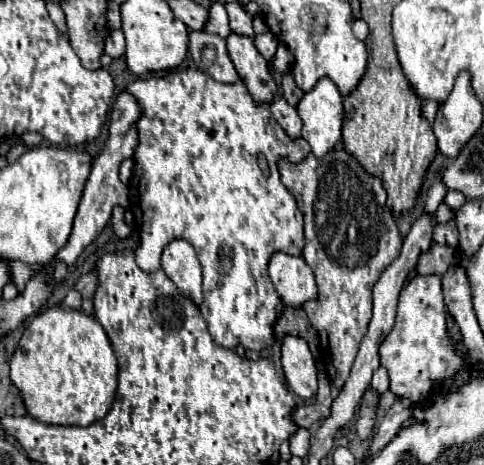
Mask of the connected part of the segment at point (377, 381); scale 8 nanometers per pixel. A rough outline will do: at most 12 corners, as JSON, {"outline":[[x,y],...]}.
{"outline":[[380,367],[370,383],[374,393],[388,391],[388,373]]}

